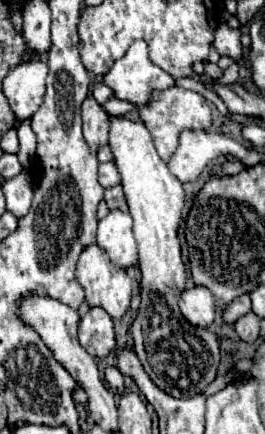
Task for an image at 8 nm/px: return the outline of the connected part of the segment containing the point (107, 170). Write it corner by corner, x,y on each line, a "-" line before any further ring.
105,162
105,164
99,164
99,184
103,188
113,188
121,182
119,178
119,172
117,172
117,166
113,162

